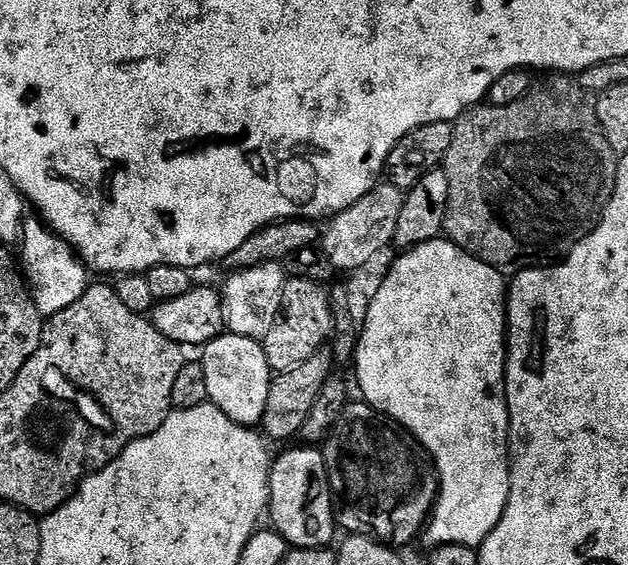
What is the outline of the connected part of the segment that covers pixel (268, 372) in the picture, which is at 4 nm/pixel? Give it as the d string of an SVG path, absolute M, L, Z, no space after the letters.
M226 332L205 345L201 353L208 400L238 425L247 428L258 426L264 417L273 380L273 371L268 367L262 344L256 338Z

